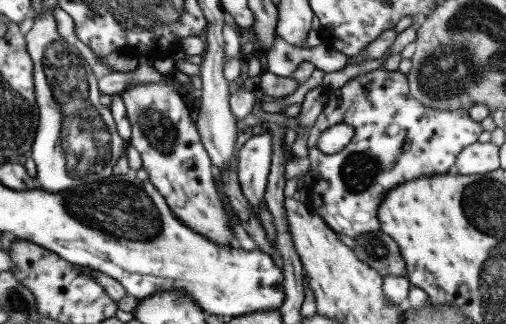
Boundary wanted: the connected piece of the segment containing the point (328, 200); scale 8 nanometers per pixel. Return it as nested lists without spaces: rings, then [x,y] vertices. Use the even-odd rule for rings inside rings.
[[[378,69],[367,74],[359,74],[350,79],[337,90],[325,86],[325,108],[308,130],[306,140],[308,148],[309,172],[304,175],[304,184],[309,184],[312,209],[339,234],[355,238],[369,231],[378,231],[380,222],[377,209],[388,190],[395,185],[415,178],[431,178],[435,174],[451,172],[458,154],[474,142],[478,141],[483,127],[470,117],[468,110],[433,110],[415,100],[409,92],[409,83],[405,74],[398,70]],[[349,125],[354,130],[351,142],[337,154],[328,155],[317,148],[319,135],[330,126]]]

